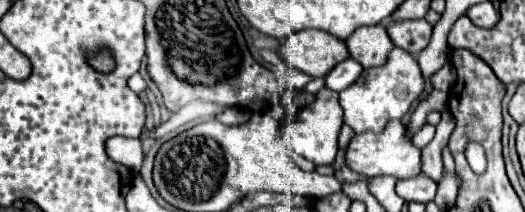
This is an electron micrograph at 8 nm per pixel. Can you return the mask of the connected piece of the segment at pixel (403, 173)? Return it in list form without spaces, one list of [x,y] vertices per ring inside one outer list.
[[[390,120],[390,124],[386,124],[386,128],[380,134],[372,134],[372,132],[364,132],[364,134],[354,134],[352,140],[348,142],[346,148],[346,166],[356,172],[362,174],[366,178],[374,178],[374,176],[396,176],[396,178],[412,178],[420,174],[420,148],[416,148],[406,136],[404,136],[406,128],[400,120]]]

